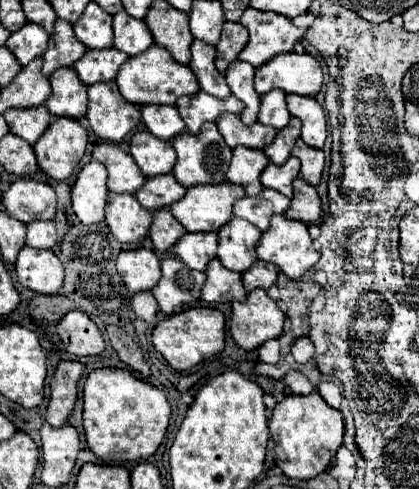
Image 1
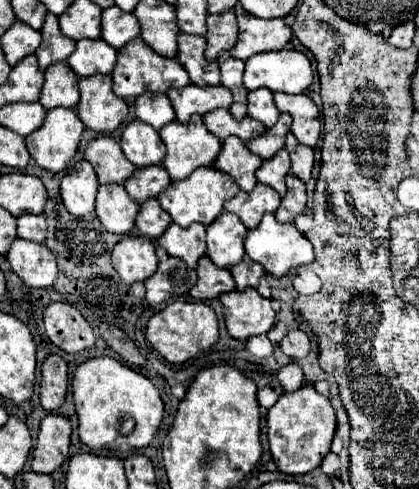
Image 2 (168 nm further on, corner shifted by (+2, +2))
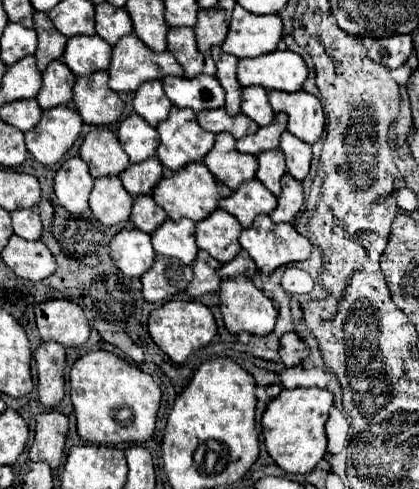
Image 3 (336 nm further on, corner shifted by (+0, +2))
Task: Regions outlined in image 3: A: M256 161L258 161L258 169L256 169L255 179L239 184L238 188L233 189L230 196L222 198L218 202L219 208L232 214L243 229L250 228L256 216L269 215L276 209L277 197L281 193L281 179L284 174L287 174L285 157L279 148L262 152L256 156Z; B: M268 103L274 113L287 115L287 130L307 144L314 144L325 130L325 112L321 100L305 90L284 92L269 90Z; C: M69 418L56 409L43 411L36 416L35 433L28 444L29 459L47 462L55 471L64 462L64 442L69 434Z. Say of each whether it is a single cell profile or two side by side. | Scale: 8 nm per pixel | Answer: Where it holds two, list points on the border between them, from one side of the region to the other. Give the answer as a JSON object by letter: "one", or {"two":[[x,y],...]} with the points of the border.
{"A":{"two":[[255,179],[258,179],[277,196]]},"B":"one","C":"one"}

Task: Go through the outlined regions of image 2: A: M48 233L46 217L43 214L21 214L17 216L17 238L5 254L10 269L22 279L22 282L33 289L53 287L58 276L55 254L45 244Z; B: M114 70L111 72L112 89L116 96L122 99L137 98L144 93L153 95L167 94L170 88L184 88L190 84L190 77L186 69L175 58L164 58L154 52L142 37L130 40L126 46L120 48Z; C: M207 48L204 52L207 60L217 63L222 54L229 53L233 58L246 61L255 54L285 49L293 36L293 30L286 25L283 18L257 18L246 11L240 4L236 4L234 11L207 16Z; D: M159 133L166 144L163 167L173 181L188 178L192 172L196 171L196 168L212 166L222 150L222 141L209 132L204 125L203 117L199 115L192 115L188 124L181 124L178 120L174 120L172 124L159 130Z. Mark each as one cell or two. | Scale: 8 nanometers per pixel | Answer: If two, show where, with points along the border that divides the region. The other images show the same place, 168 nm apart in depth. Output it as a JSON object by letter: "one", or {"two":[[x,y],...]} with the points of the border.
{"A":{"two":[[17,238],[20,237],[44,243]]},"B":"one","C":{"two":[[232,11],[235,13],[238,36],[235,44],[228,52]]},"D":"one"}

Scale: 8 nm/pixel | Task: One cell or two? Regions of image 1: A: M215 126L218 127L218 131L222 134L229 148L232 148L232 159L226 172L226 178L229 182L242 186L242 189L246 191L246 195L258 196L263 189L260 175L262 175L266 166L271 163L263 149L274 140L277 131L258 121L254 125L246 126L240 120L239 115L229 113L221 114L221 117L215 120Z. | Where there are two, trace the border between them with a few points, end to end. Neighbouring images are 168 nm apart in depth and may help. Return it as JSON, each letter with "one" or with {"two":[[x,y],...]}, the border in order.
{"A":{"two":[[233,149],[236,145],[241,144],[262,150]]}}

